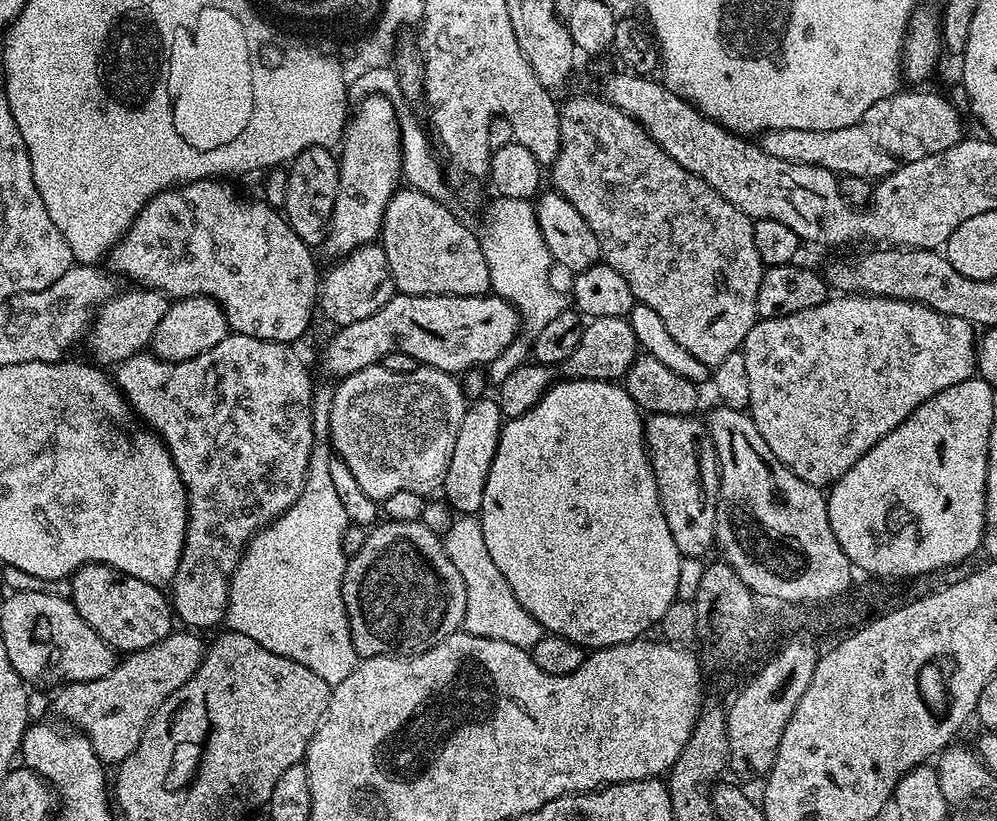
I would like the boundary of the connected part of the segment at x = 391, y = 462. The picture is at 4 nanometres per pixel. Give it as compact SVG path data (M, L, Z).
M383 363L371 364L339 381L332 396L332 409L328 412L326 427L330 448L346 462L350 474L354 474L358 486L377 502L398 494L398 490L414 490L421 494L432 494L444 483L444 475L454 451L459 423L466 409L466 395L461 381L455 375L439 372L436 368L418 366L412 372L398 374L386 370Z

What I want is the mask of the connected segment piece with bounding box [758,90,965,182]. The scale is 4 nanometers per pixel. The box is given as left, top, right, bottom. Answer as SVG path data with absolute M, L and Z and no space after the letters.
M898 90L892 96L882 98L862 114L858 122L850 126L842 126L838 130L790 130L789 128L769 128L759 133L758 143L762 151L770 154L770 158L782 158L788 162L822 166L835 172L837 177L857 176L869 182L883 178L902 164L918 162L918 158L926 158L930 154L938 154L942 150L950 150L965 135L964 124L960 121L960 112L944 96L936 92L920 92L924 90Z

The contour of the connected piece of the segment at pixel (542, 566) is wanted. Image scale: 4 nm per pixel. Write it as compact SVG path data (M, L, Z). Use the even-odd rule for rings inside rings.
M561 379L532 408L503 425L497 452L486 478L478 519L482 526L482 538L486 538L486 550L490 550L490 558L494 558L494 566L498 566L506 582L510 582L514 598L522 602L522 610L533 616L544 627L545 633L570 638L570 642L578 642L585 650L609 648L641 639L647 628L655 629L659 625L663 614L678 599L676 591L680 588L682 557L678 546L674 546L670 526L666 526L666 514L662 510L658 486L648 461L648 450L644 447L644 421L642 409L619 383Z

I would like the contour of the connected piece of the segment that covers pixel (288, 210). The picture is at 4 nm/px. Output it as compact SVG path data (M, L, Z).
M310 146L291 160L287 170L286 202L282 215L304 244L323 245L324 235L328 233L328 219L334 210L334 198L338 194L340 162L337 153L332 148Z

